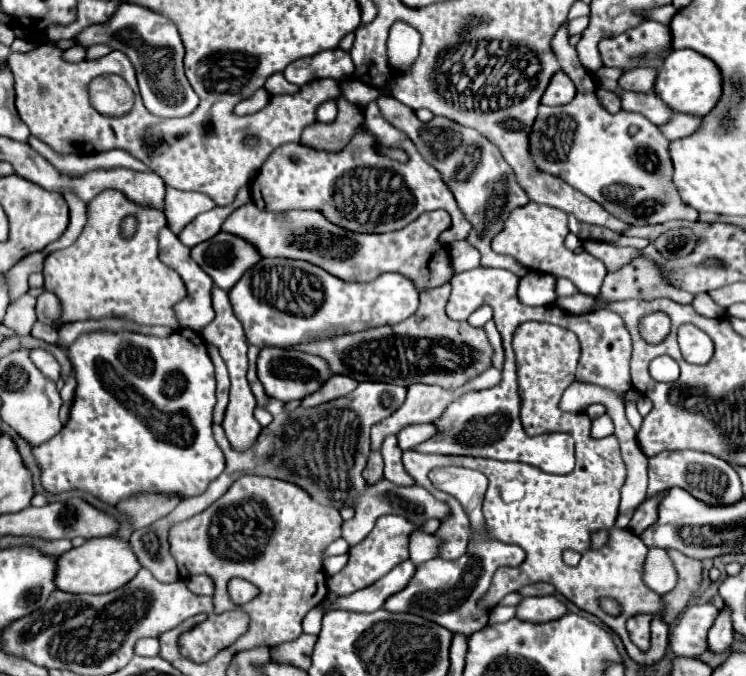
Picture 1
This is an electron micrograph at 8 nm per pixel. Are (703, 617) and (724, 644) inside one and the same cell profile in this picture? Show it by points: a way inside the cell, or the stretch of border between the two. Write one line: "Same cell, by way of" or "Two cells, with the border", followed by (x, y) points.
Two cells, with the border (707, 648), (707, 637), (709, 631), (711, 630), (711, 627), (714, 625), (714, 622), (716, 621), (716, 618), (719, 616), (719, 611)

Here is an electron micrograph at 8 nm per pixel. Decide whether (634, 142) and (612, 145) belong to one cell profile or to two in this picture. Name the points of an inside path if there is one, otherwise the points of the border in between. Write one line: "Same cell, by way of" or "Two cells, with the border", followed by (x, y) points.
Same cell, by way of (623, 143)

